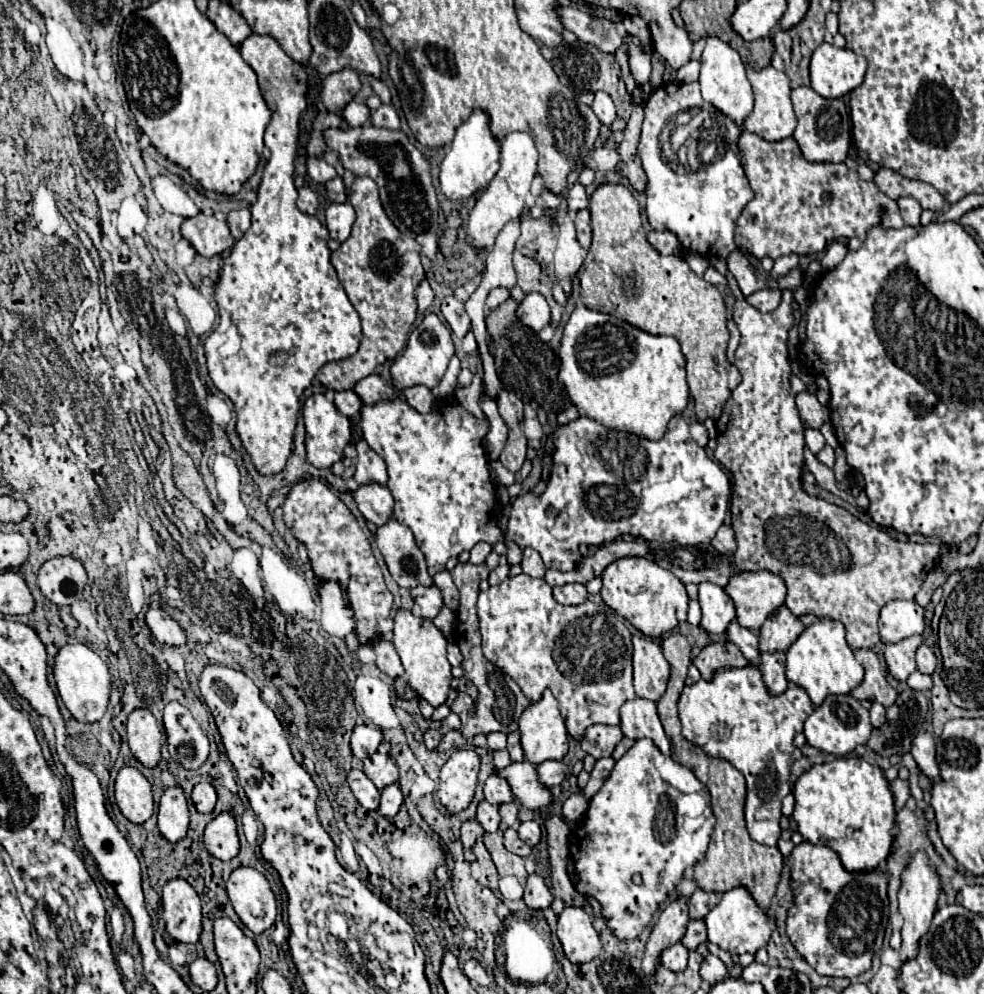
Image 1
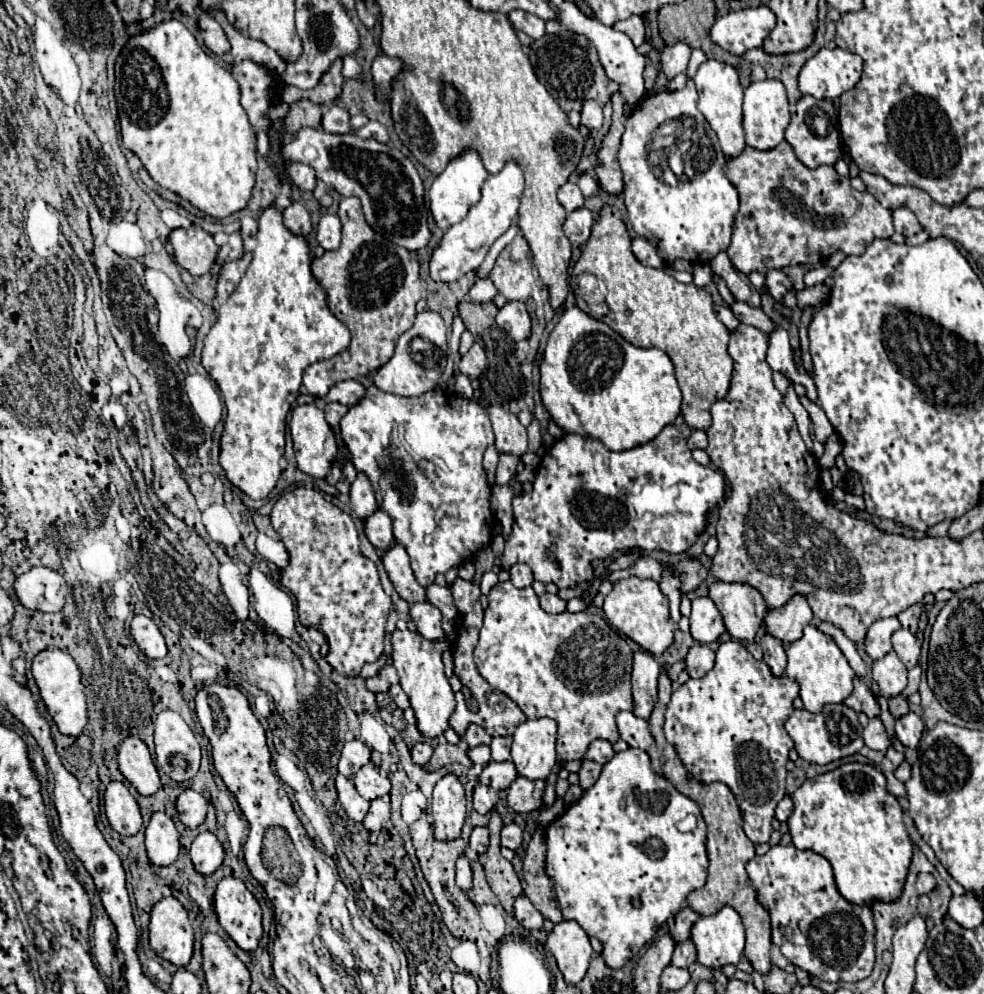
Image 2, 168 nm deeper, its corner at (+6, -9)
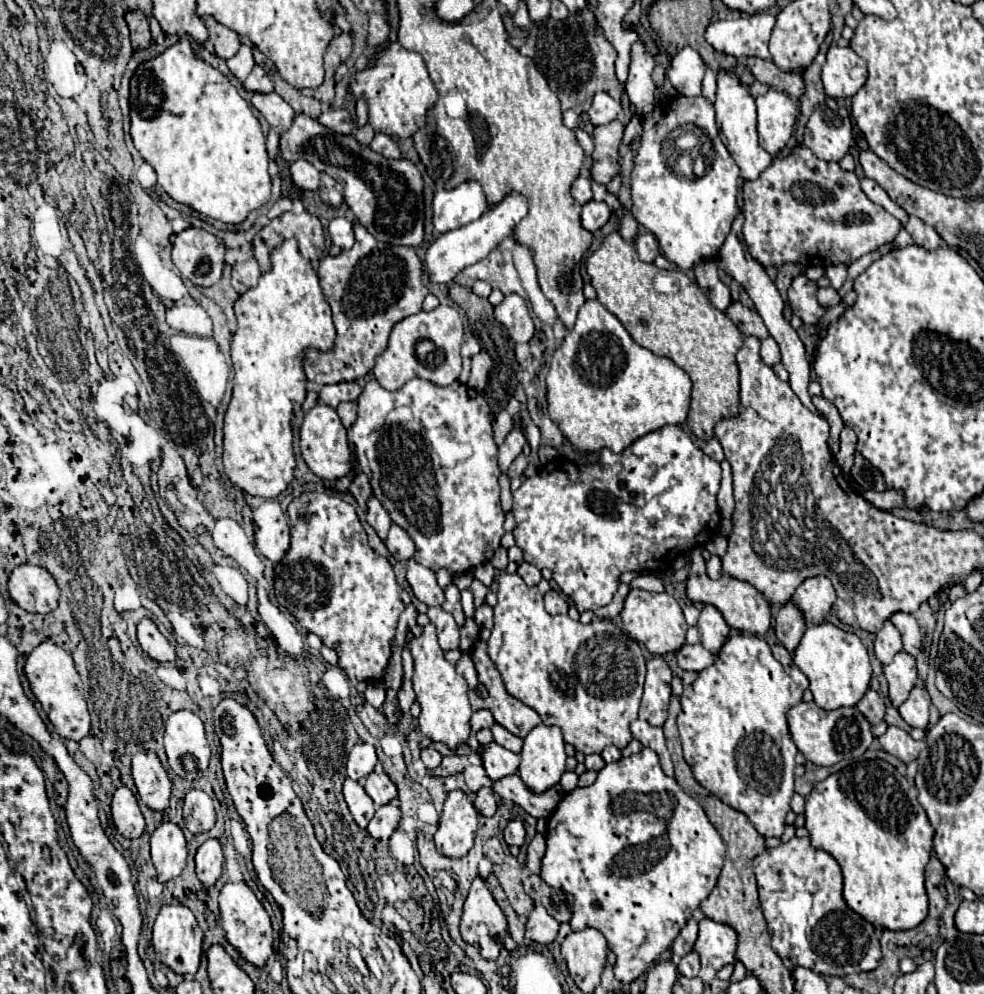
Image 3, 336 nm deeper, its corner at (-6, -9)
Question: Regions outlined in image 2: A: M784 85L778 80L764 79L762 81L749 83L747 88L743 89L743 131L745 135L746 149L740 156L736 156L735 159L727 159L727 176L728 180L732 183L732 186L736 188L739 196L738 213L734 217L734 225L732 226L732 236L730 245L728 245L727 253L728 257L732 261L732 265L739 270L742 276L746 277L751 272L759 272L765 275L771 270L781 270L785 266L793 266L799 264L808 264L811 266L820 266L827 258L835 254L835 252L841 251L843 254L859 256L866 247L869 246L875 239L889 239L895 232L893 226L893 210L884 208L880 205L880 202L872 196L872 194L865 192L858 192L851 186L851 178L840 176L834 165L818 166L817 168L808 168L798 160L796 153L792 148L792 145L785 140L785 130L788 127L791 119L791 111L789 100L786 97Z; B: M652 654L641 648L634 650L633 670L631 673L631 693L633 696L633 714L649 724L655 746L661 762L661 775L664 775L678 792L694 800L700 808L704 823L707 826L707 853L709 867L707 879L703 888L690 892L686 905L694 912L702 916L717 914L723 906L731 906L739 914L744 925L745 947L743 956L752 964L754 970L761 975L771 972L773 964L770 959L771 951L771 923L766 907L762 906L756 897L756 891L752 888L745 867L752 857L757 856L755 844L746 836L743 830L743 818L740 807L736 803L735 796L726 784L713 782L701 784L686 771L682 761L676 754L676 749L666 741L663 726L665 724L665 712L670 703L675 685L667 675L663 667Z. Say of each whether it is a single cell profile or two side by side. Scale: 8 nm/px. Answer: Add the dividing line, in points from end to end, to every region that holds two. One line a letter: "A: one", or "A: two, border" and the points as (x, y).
A: two, border (784, 139), (769, 149), (757, 149), (747, 145)
B: two, border (663, 669), (657, 680), (657, 699), (648, 720)

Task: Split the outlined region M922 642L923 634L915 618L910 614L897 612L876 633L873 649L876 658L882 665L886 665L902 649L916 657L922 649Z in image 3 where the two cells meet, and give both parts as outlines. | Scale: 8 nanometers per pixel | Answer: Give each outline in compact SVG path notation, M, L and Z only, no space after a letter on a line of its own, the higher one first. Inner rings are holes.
M897 612L890 617L890 622L896 626L901 634L904 651L910 656L916 657L922 649L923 634L918 622L910 614Z
M886 620L876 633L873 644L874 654L882 665L890 663L894 656L903 649L901 634L890 620Z

